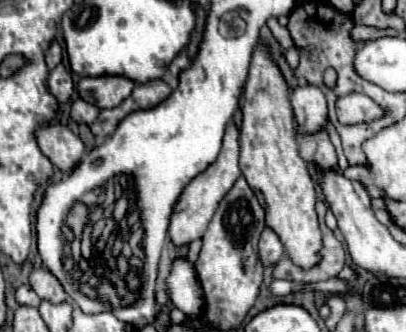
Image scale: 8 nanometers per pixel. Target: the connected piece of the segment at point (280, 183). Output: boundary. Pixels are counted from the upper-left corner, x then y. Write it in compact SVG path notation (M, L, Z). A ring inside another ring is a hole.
M257 45L253 51L243 101L243 125L241 125L241 159L239 167L249 187L257 195L265 209L267 225L281 237L285 253L303 269L311 269L319 263L321 231L315 213L315 183L309 175L307 163L297 153L295 119L289 101L289 87L279 65L271 59L265 45Z

